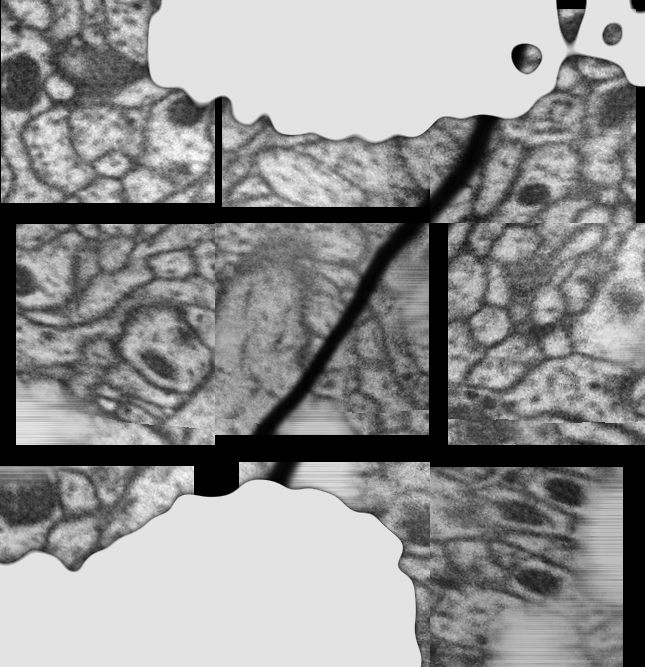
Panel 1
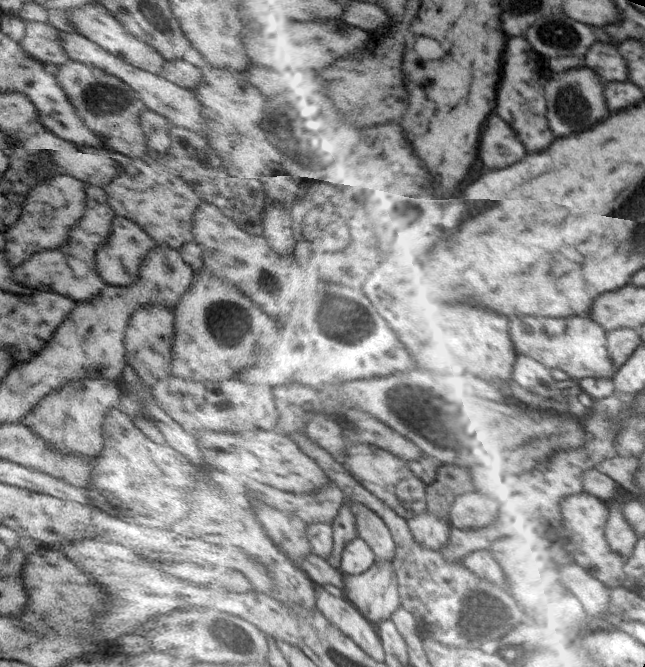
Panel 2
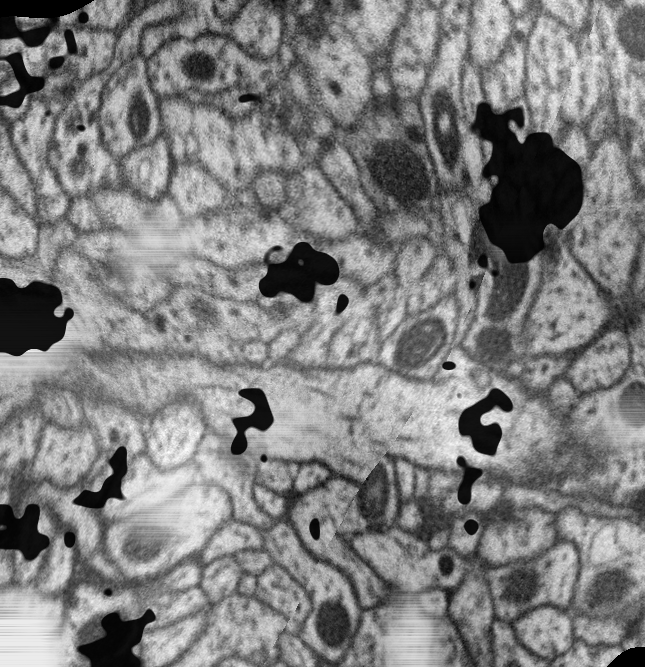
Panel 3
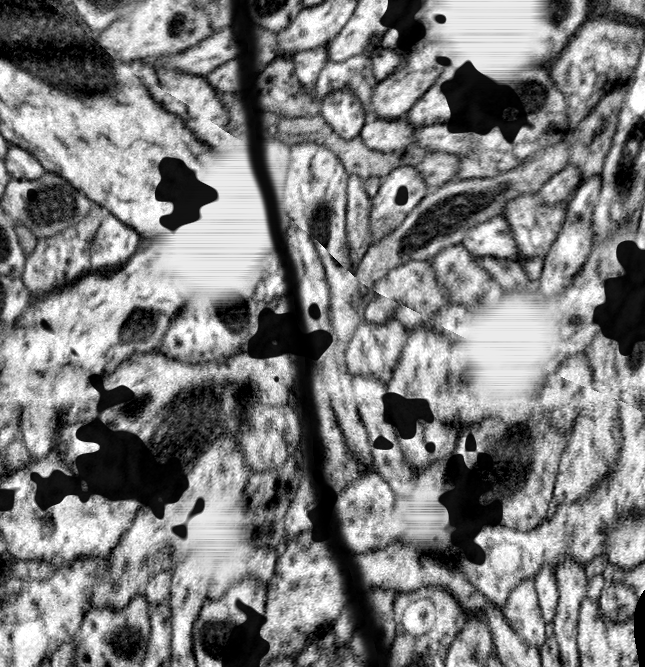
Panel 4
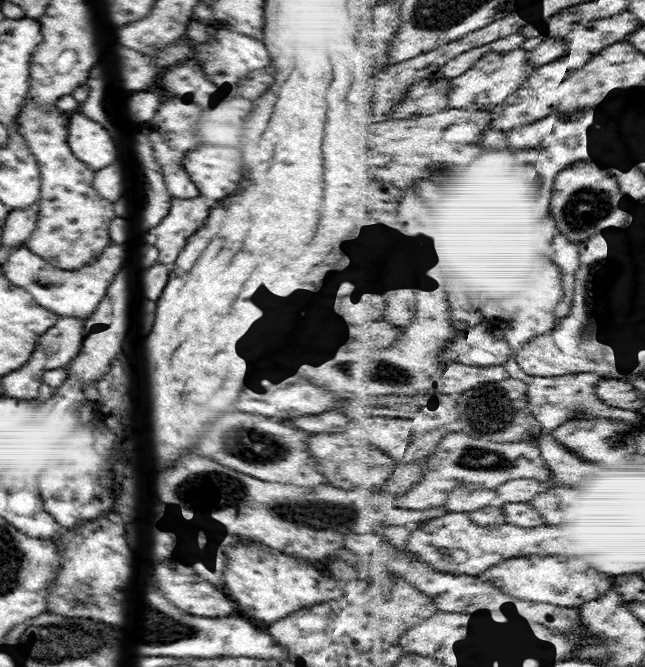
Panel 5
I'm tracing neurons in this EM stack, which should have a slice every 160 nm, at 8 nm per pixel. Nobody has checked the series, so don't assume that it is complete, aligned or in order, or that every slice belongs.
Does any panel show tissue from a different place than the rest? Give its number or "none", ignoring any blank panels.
none

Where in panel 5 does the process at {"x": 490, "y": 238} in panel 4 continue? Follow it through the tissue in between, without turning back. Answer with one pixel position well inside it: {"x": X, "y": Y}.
{"x": 172, "y": 130}

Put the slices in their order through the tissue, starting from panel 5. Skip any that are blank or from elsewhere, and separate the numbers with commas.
5, 3, 1, 2, 4

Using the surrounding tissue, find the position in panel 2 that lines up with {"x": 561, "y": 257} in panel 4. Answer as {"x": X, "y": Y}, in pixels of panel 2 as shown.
{"x": 332, "y": 605}

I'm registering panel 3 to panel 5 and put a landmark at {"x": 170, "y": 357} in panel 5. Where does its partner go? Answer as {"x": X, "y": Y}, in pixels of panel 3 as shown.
{"x": 336, "y": 436}

